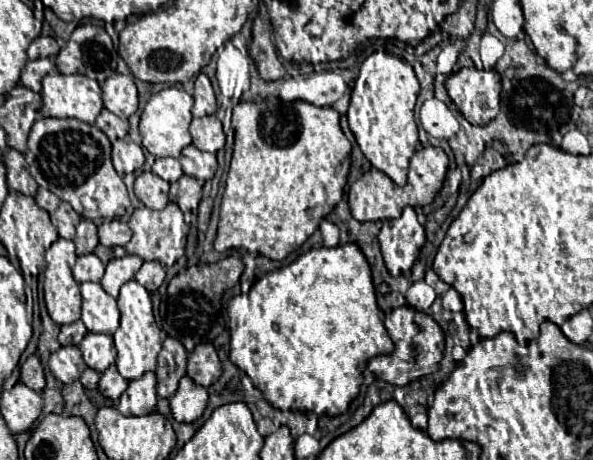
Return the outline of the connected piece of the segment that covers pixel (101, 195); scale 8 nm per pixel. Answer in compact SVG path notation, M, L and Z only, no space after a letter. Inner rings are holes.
M77 118L35 120L25 158L35 182L69 202L83 218L121 218L127 212L129 196L123 178L111 164L111 142L97 126Z

